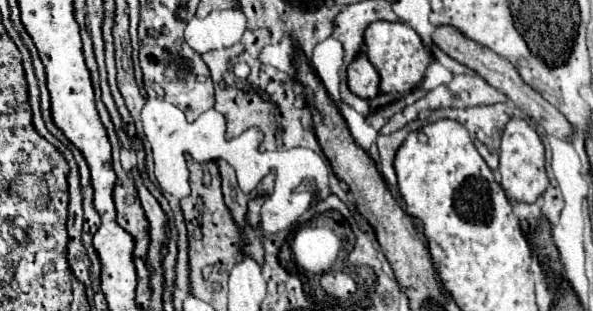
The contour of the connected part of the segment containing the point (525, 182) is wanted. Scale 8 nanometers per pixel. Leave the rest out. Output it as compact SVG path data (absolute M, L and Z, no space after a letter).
M513 117L505 125L501 147L499 147L499 173L501 173L501 187L505 189L505 193L515 197L521 203L535 203L537 197L549 185L549 177L545 171L543 141L525 119Z

